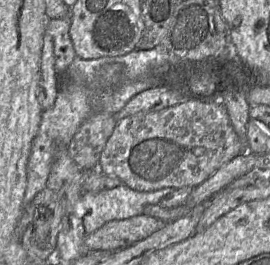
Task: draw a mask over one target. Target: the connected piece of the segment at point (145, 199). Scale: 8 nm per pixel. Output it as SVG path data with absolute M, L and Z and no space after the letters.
M122 184L99 192L83 191L75 207L75 214L83 221L86 235L112 220L143 215L143 209L159 201L174 188L154 191L136 191Z

